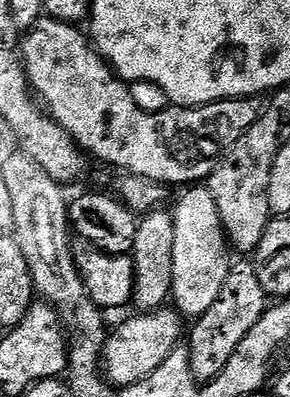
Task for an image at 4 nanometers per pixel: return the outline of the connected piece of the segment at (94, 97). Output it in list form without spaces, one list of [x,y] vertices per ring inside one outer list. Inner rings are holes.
[[[51,16],[40,17],[23,35],[18,53],[32,93],[60,126],[66,128],[85,155],[93,154],[98,161],[117,166],[124,174],[137,174],[151,182],[163,182],[169,188],[184,188],[211,178],[220,159],[239,140],[242,132],[258,120],[262,109],[261,99],[253,96],[227,98],[225,102],[211,102],[205,106],[172,106],[157,114],[148,114],[134,102],[129,83],[116,76],[115,70],[92,45],[91,37],[79,25]]]

